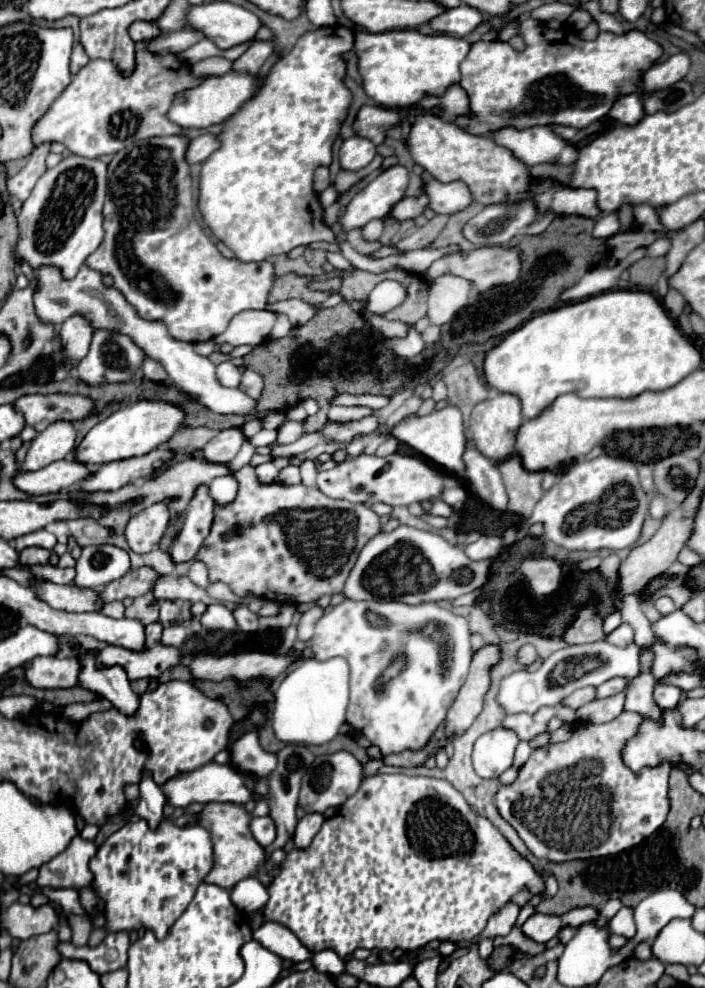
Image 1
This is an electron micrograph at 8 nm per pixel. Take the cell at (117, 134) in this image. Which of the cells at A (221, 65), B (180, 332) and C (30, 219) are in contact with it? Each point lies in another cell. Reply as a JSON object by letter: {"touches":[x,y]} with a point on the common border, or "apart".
{"A":{"touches":[194,73]},"B":{"touches":[148,138]},"C":{"touches":[78,155]}}

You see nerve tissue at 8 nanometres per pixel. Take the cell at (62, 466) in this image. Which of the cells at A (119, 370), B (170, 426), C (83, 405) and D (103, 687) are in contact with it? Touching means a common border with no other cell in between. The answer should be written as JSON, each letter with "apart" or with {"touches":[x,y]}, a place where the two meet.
{"A":"apart","B":{"touches":[81,462]},"C":"apart","D":"apart"}

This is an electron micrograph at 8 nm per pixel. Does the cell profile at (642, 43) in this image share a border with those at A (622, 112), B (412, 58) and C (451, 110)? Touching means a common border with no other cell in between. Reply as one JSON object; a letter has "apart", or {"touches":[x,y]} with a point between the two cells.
{"A":{"touches":[617,99]},"B":{"touches":[460,63]},"C":{"touches":[468,102]}}

